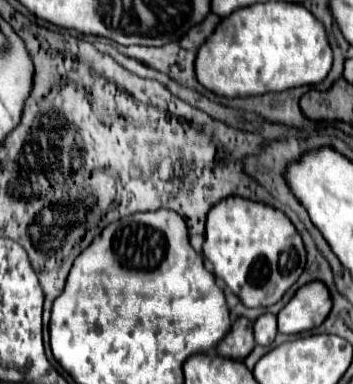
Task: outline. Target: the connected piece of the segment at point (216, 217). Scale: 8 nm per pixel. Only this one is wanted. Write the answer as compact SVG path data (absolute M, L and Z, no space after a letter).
M227 197L209 211L203 255L245 307L277 303L305 267L305 247L293 223L281 211L243 197Z

